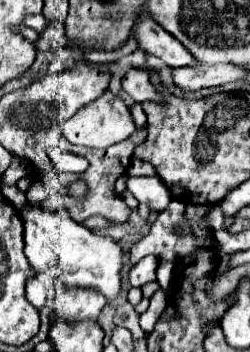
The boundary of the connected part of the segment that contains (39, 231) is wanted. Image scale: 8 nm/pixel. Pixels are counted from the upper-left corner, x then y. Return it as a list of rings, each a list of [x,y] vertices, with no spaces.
[[[30,207],[30,211],[20,211],[24,223],[24,255],[28,263],[46,275],[62,277],[66,287],[88,287],[100,291],[108,301],[116,299],[120,293],[120,269],[122,269],[122,249],[110,237],[100,237],[88,231],[84,225],[70,219],[68,213],[46,211],[40,207]]]

